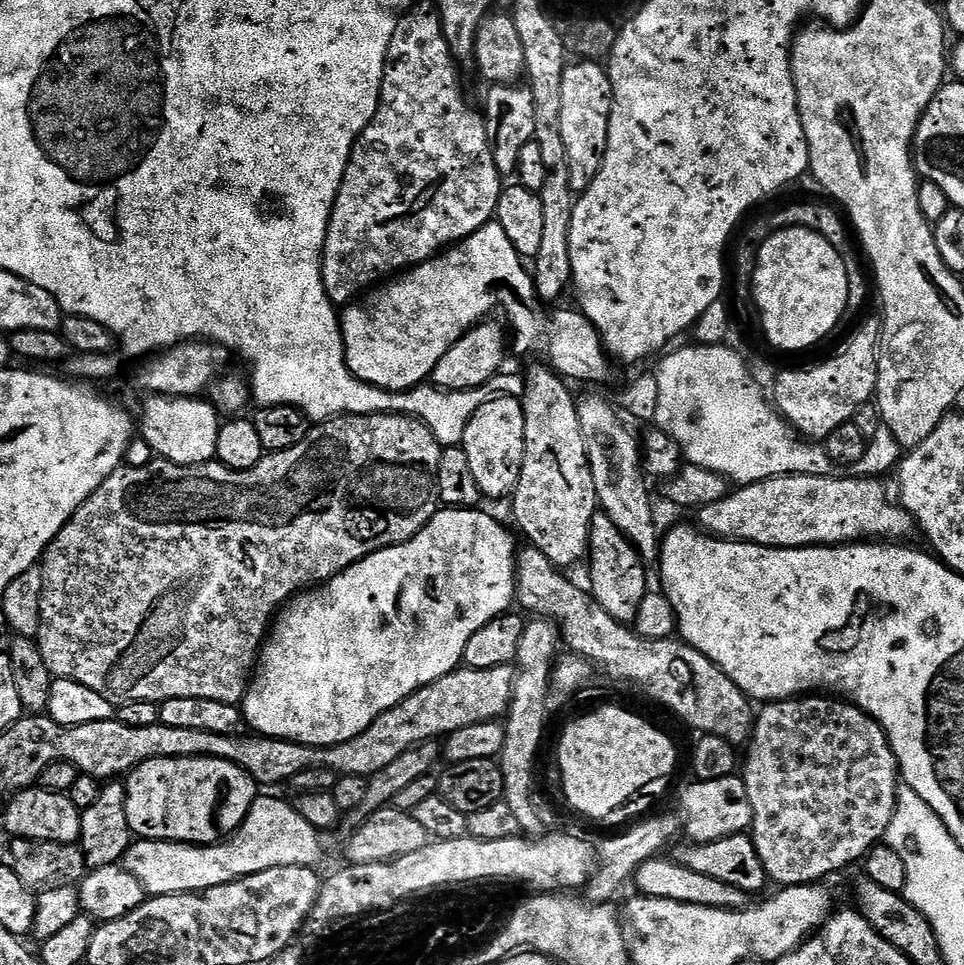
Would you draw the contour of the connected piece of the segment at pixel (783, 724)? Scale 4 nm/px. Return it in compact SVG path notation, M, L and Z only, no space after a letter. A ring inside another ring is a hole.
M805 694L791 700L774 700L759 709L752 726L752 738L747 745L748 761L743 761L742 775L746 782L746 794L750 794L752 807L752 826L750 835L758 850L758 858L762 858L762 866L766 870L769 881L776 886L789 884L815 884L827 881L827 876L848 868L852 863L863 861L875 844L887 837L888 827L896 813L896 794L902 787L900 763L896 760L894 750L888 741L884 728L873 716L867 716L862 709L843 698L829 698L824 694Z

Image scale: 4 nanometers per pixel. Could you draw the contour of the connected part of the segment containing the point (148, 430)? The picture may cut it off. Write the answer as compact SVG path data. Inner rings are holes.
M152 394L147 397L144 409L138 416L138 432L144 435L144 440L156 451L157 457L168 460L172 464L207 464L216 460L216 447L218 446L218 434L222 423L221 413L215 404L204 398L190 396L165 396Z

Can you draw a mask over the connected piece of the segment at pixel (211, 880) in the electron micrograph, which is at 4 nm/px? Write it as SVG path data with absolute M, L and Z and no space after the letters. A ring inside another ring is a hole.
M257 795L250 806L246 818L231 836L215 844L179 844L173 840L141 840L132 843L123 858L123 866L142 885L149 897L177 896L187 892L205 892L214 886L229 884L262 870L274 870L278 866L302 866L316 868L324 848L320 845L321 833L288 801L279 800L276 796Z

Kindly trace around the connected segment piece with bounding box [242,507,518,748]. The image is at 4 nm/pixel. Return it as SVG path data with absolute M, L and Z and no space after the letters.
M441 507L430 518L427 526L418 530L418 534L414 534L414 538L371 552L366 558L349 566L345 572L338 573L333 580L319 585L315 590L301 591L283 605L270 625L270 631L252 673L248 693L242 701L245 725L261 736L297 740L300 744L311 744L313 748L328 748L332 744L341 744L362 734L383 712L398 706L422 686L461 667L466 642L470 642L470 638L474 638L474 634L482 626L486 626L486 622L490 622L495 616L505 615L511 609L508 607L516 600L517 537L512 537L490 513L480 511L476 508Z

